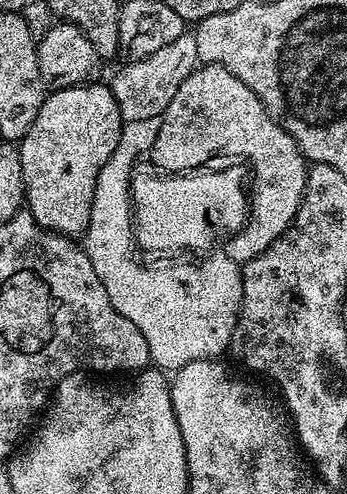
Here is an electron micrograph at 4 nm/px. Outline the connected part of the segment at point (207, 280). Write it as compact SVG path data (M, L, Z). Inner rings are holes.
M140 118L140 122L125 122L122 126L120 134L120 142L116 142L116 150L112 150L112 158L108 158L108 162L104 162L104 166L100 170L100 174L96 178L96 194L92 194L92 218L88 218L88 230L84 237L84 247L88 258L92 262L92 266L96 269L96 274L100 274L100 282L104 282L104 290L108 290L108 298L112 298L112 306L116 306L116 310L124 317L128 318L128 322L132 322L132 326L136 326L136 330L140 330L140 334L144 334L144 339L148 341L148 350L150 351L151 361L159 369L177 370L188 366L188 362L196 362L197 360L213 360L221 357L221 352L225 353L230 347L230 339L234 333L234 327L238 321L238 311L242 305L242 269L239 261L234 260L231 256L225 254L207 255L199 264L174 264L171 268L145 268L140 261L134 257L136 253L136 233L134 230L134 214L132 211L132 201L130 198L130 179L134 177L138 156L145 157L149 153L150 148L156 142L156 134L162 132L162 118Z

